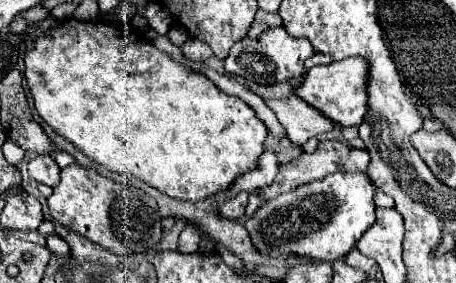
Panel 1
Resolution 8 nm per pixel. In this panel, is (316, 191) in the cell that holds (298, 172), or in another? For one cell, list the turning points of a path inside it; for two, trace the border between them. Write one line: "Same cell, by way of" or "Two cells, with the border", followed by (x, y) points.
Two cells, with the border (264, 203), (279, 197), (281, 194), (292, 192), (300, 187), (300, 185), (307, 185), (312, 181), (324, 179), (324, 177), (335, 172)

